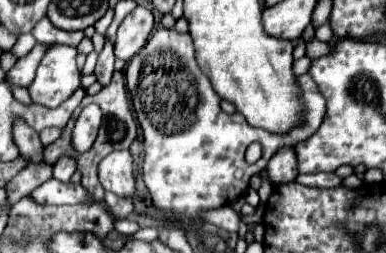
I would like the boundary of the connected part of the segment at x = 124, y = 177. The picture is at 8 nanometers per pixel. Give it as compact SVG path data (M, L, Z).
M129 151L109 153L99 163L99 181L105 191L111 191L119 197L131 197L135 193L131 153Z

